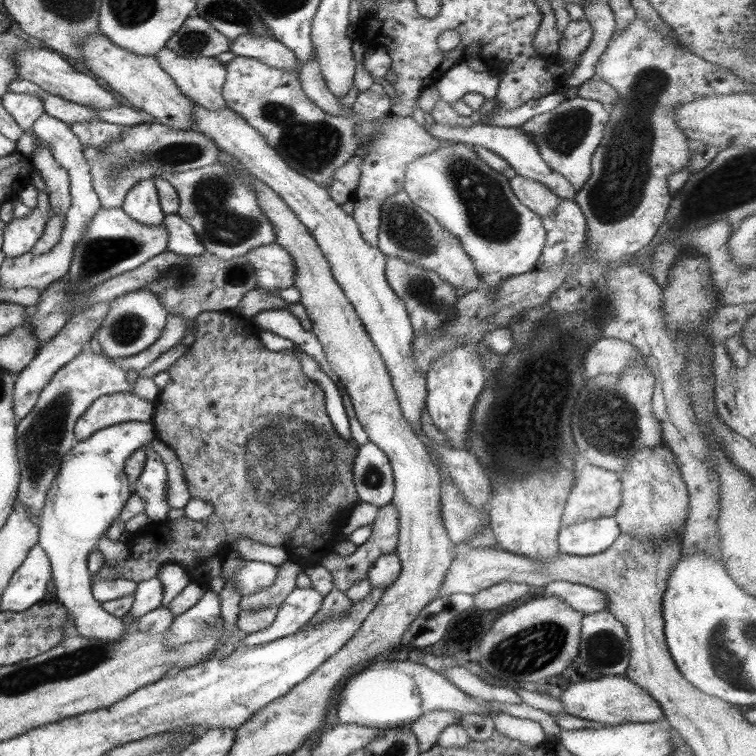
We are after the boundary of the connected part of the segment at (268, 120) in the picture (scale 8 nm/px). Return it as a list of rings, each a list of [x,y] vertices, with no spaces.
[[[233,56],[225,64],[225,80],[221,96],[225,107],[243,117],[265,143],[281,156],[287,167],[305,178],[327,188],[333,171],[353,158],[358,150],[359,121],[371,121],[389,111],[391,101],[383,87],[373,81],[365,91],[359,91],[352,105],[353,117],[331,116],[317,108],[300,87],[298,72],[271,68],[259,60]]]

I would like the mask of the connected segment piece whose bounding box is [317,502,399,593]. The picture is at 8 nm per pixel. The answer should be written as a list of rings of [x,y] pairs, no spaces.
[[[391,502],[378,508],[377,516],[370,524],[370,527],[371,532],[369,537],[367,537],[367,540],[361,544],[361,546],[355,548],[354,552],[345,556],[331,552],[321,557],[321,560],[317,562],[317,564],[326,568],[327,572],[331,574],[333,587],[337,587],[337,589],[343,593],[349,589],[349,586],[353,585],[353,581],[368,579],[367,573],[369,572],[369,565],[373,564],[375,559],[381,555],[395,552],[398,539],[399,519],[398,512]]]

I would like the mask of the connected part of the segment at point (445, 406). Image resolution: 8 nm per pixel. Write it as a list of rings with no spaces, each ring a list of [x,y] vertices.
[[[471,344],[447,349],[429,365],[425,374],[425,410],[431,418],[433,427],[437,428],[439,433],[443,433],[447,446],[455,449],[463,447],[473,403],[481,393],[484,383],[485,373],[481,367],[481,355],[475,353],[475,348]]]

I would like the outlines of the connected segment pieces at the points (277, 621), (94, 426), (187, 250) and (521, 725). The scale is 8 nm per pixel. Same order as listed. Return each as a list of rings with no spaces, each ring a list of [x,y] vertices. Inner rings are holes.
[[[295,587],[277,607],[273,622],[263,628],[244,635],[242,644],[251,647],[283,636],[295,634],[319,610],[321,593],[313,587]]]
[[[130,392],[98,396],[76,420],[73,435],[80,441],[113,424],[151,422],[153,412],[154,403],[140,399]]]
[[[165,215],[164,228],[168,230],[165,250],[177,254],[181,258],[204,254],[202,243],[194,236],[192,229],[177,215]]]
[[[504,713],[490,714],[490,718],[495,731],[530,748],[545,740],[544,732],[531,720],[515,718]]]

